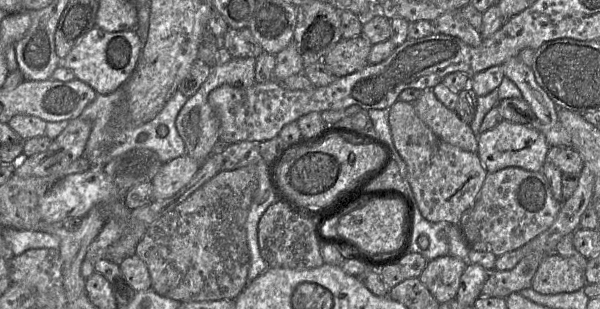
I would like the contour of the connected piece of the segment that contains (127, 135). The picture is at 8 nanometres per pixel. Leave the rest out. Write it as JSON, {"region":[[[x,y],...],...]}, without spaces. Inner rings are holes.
{"region":[[[122,88],[108,95],[96,95],[96,98],[79,115],[79,118],[92,122],[92,130],[83,157],[90,161],[91,167],[103,167],[113,158],[136,148],[154,151],[163,164],[185,155],[186,148],[177,131],[176,118],[187,99],[177,90],[152,120],[140,126],[132,126],[128,124],[126,94]],[[160,125],[165,125],[168,128],[165,137],[161,137],[157,133],[157,128]]]}

